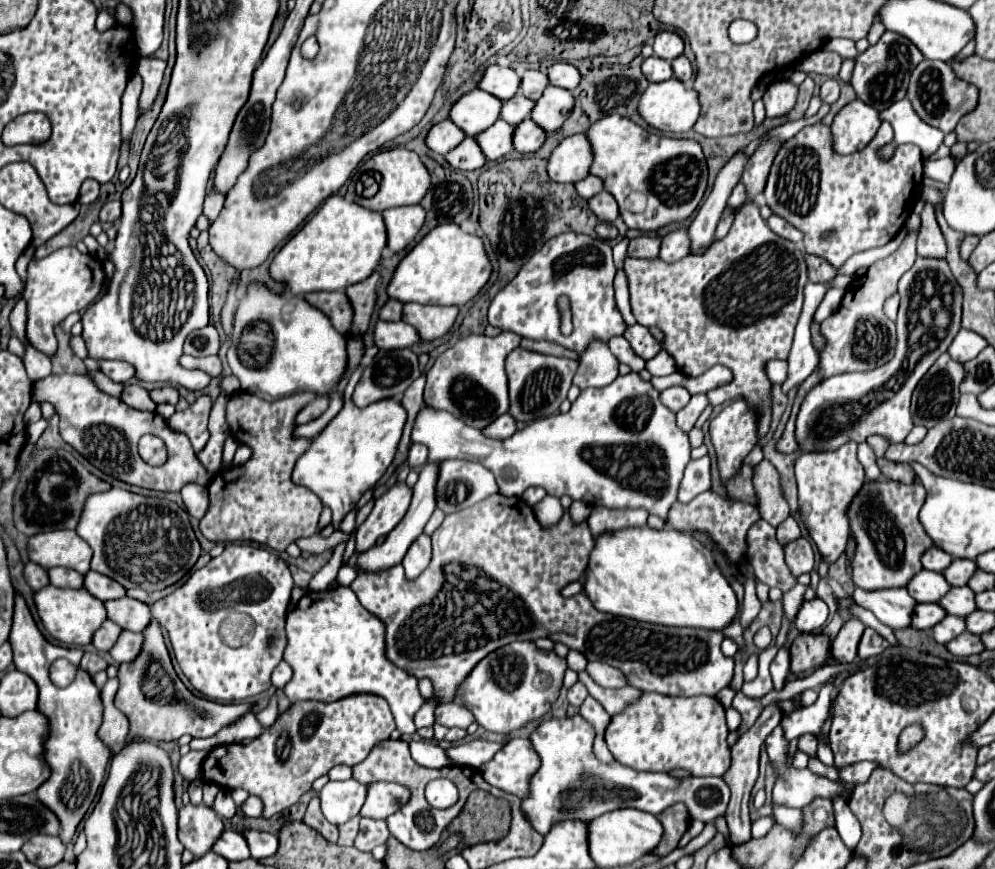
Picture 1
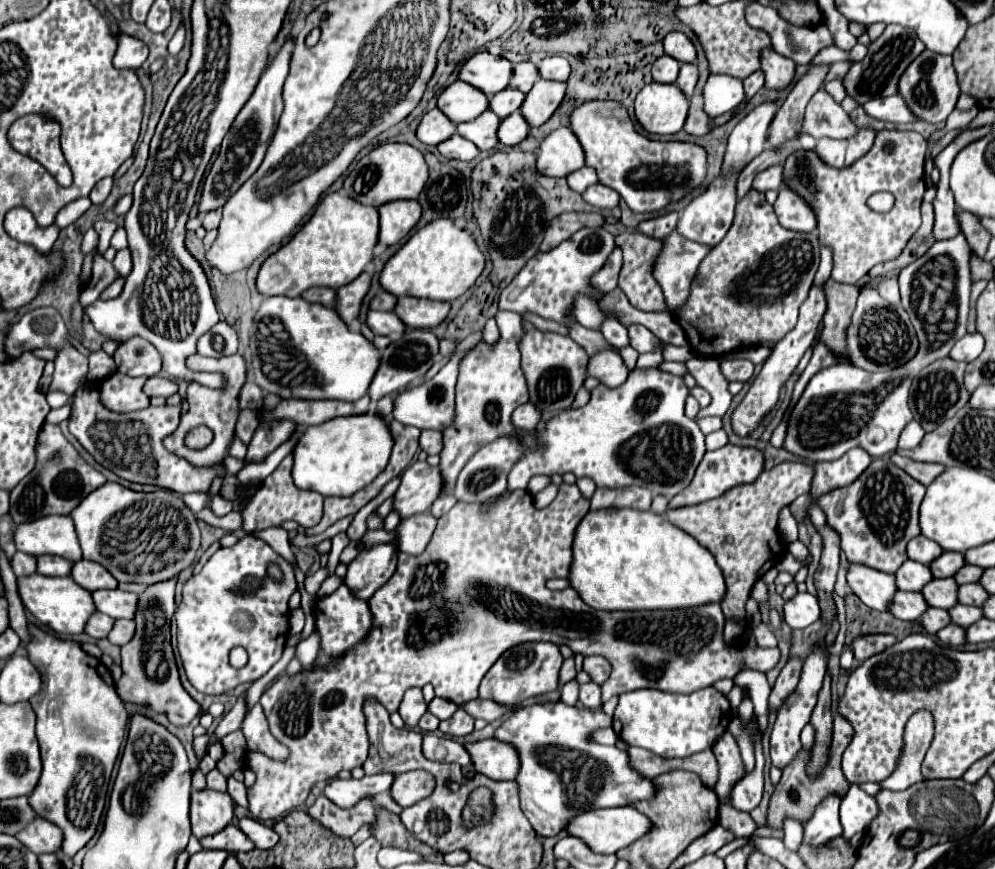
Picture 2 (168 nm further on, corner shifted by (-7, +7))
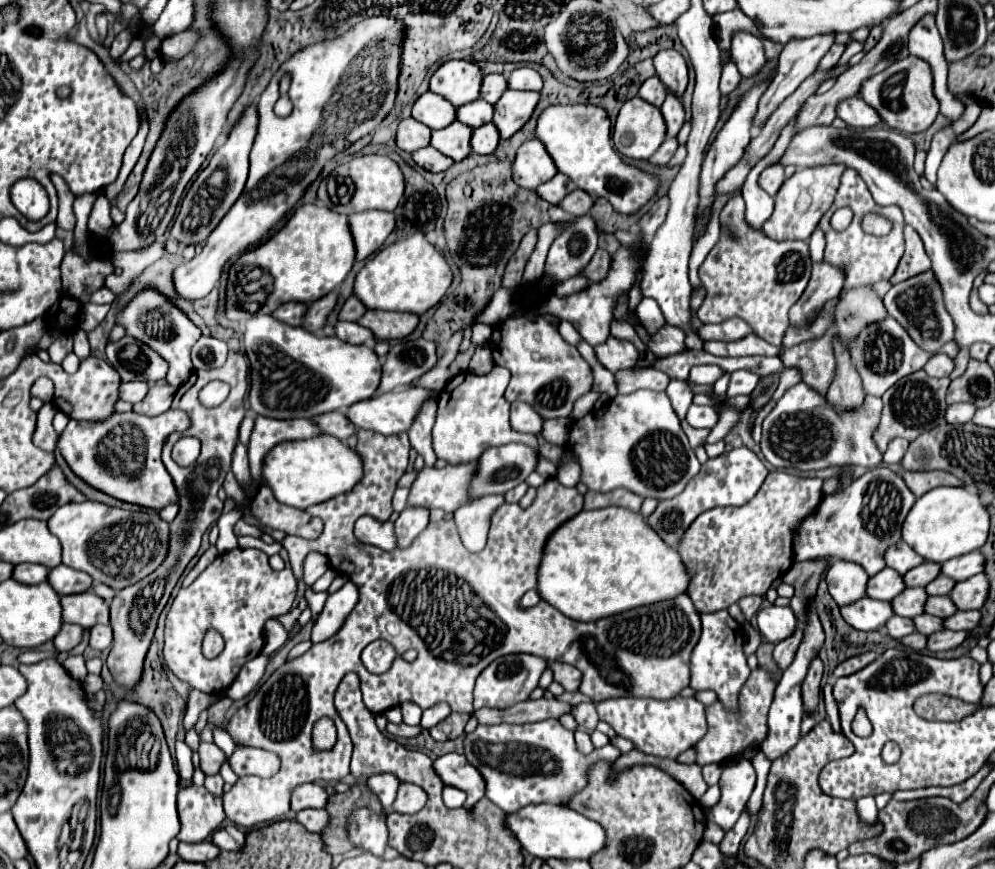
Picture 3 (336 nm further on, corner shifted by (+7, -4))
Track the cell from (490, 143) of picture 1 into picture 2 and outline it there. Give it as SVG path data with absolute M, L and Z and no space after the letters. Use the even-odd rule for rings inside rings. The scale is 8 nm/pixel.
M487 110L485 114L481 114L471 122L457 124L457 132L463 138L471 140L479 150L487 152L499 144L499 138L497 138L499 124L501 124L501 118L497 114L491 114L491 110Z

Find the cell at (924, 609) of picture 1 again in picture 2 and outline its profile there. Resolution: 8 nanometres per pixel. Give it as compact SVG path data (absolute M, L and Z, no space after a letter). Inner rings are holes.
M899 592L895 594L895 606L891 608L891 614L895 614L901 620L919 620L927 612L929 604L925 602L923 594L917 592Z

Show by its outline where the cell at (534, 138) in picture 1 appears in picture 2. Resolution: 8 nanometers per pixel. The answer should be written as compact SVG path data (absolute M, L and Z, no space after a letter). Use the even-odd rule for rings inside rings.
M515 112L507 118L501 120L501 126L499 126L499 142L505 144L505 146L517 146L521 144L527 136L529 136L529 124L527 120L523 118L521 112Z

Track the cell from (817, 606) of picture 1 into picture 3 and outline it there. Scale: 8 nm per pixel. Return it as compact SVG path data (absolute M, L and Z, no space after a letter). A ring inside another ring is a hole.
M769 605L757 613L757 627L767 641L777 643L793 633L793 629L797 627L797 619L793 617L791 607Z

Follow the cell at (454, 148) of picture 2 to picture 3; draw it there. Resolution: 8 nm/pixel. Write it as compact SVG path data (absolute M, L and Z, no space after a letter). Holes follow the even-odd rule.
M423 147L423 149L417 149L411 153L411 159L423 167L425 171L429 173L439 173L439 171L445 171L453 165L453 161L441 153L437 153L437 149L433 147Z

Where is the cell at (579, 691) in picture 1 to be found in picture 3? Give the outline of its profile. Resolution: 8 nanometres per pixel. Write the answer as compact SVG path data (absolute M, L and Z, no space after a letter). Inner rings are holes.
M579 703L579 705L575 705L573 707L573 717L587 731L595 731L595 727L599 723L599 715L597 715L593 703Z

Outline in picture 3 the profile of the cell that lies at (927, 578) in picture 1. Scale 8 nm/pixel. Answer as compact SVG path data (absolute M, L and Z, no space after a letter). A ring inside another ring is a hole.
M885 567L877 575L869 577L867 595L873 599L879 599L879 601L881 599L891 601L893 597L897 597L897 593L901 593L903 587L905 587L905 583L901 581L901 575L897 575L893 569Z

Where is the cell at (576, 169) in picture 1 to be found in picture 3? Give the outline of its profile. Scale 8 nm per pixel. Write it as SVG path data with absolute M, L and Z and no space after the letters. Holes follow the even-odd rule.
M525 141L517 149L517 157L513 163L513 181L523 189L537 189L539 185L555 177L557 167L551 161L553 159L549 157L541 141Z

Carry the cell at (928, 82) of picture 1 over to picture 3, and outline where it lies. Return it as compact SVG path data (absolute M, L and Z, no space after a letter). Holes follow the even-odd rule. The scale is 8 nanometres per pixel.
M913 55L899 59L881 73L865 79L861 83L859 97L871 105L891 129L897 129L905 135L925 131L939 113L939 101L935 99L931 85L931 67L927 61Z

